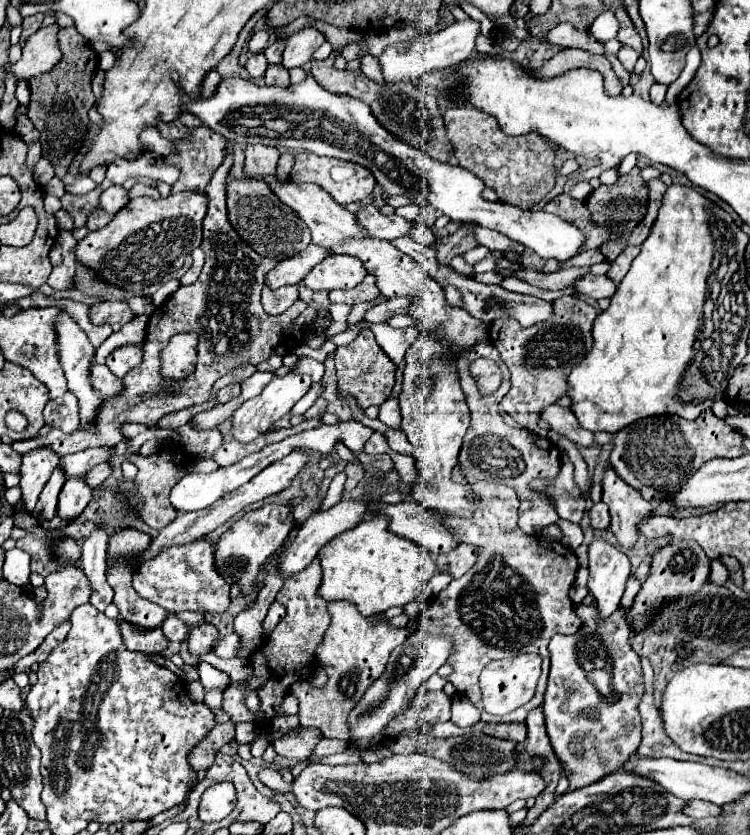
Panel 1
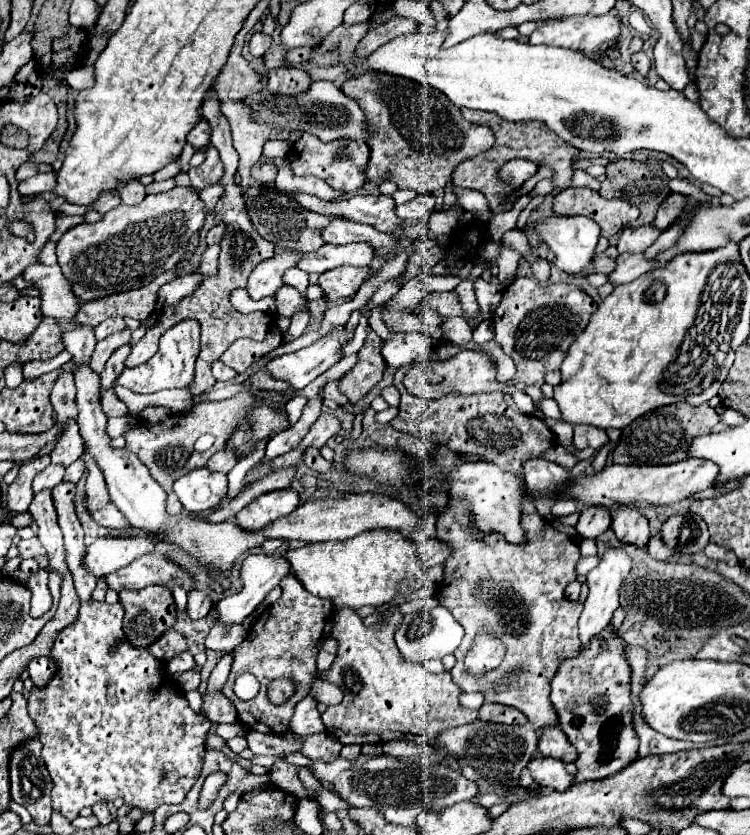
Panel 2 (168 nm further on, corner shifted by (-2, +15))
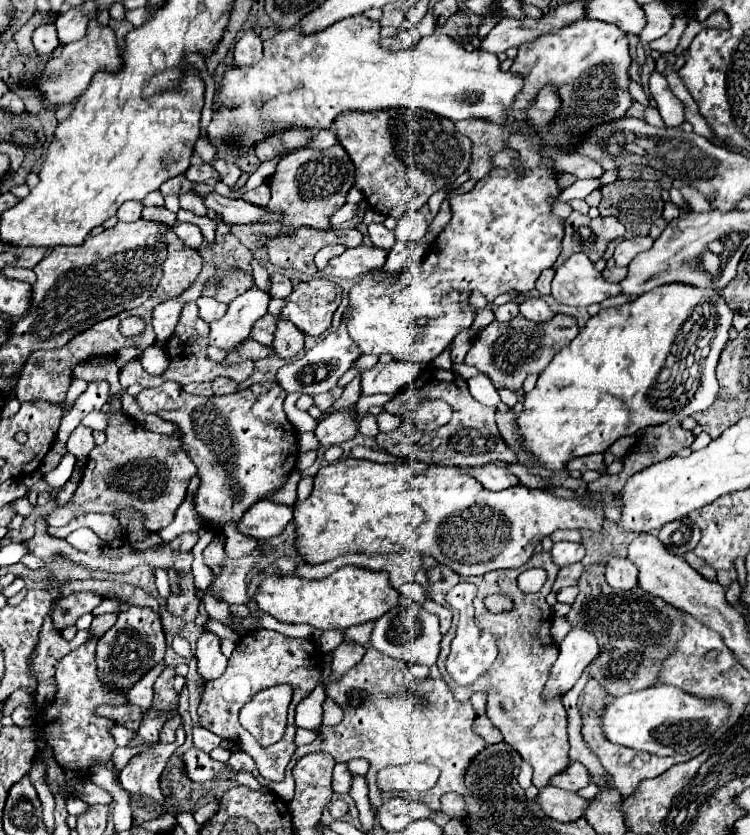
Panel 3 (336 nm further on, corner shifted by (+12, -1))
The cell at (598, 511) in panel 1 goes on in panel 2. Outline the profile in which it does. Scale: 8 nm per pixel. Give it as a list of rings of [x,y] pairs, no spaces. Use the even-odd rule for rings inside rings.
[[[585,506],[581,516],[579,516],[579,522],[577,522],[575,530],[581,538],[597,538],[609,528],[609,524],[611,524],[611,514],[609,514],[607,508]]]

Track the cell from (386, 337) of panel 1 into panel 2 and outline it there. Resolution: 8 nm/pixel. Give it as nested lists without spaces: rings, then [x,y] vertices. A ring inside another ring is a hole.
[[[391,334],[391,340],[383,344],[383,360],[389,368],[399,370],[419,358],[427,358],[433,347],[423,334]]]

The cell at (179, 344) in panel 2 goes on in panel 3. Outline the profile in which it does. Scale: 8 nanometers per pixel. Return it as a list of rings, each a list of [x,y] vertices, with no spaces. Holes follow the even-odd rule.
[[[165,382],[159,388],[143,388],[135,400],[143,412],[157,414],[173,424],[177,424],[181,436],[185,436],[185,448],[189,448],[189,456],[197,466],[197,476],[201,478],[201,486],[195,494],[197,512],[205,516],[207,526],[223,528],[227,522],[239,522],[243,512],[253,506],[263,496],[275,492],[287,478],[287,474],[295,468],[297,462],[297,430],[287,420],[283,412],[285,392],[277,388],[277,382],[259,382],[245,390],[237,390],[227,396],[193,396],[187,394],[179,382]]]

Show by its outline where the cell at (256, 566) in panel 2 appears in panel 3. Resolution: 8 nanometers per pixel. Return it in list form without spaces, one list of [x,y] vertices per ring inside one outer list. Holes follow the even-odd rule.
[[[203,630],[201,636],[197,638],[195,658],[197,658],[197,672],[205,682],[215,680],[225,672],[227,658],[221,652],[221,638],[209,630]]]

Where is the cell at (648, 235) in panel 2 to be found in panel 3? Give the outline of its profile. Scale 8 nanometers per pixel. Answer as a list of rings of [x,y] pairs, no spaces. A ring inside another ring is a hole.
[[[649,236],[645,238],[629,238],[629,240],[621,240],[615,248],[615,254],[613,254],[613,260],[617,266],[627,266],[629,260],[633,260],[639,252],[645,252],[653,246],[653,240]]]

